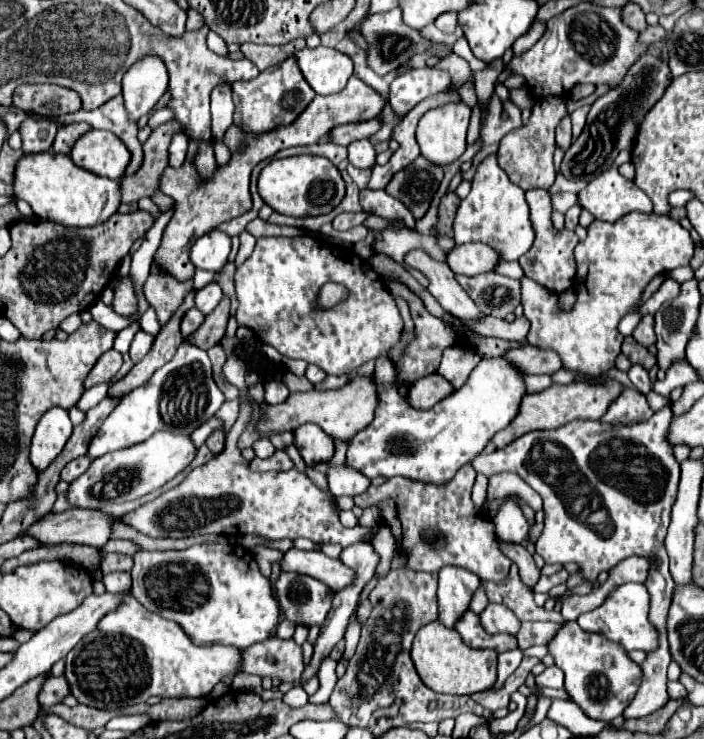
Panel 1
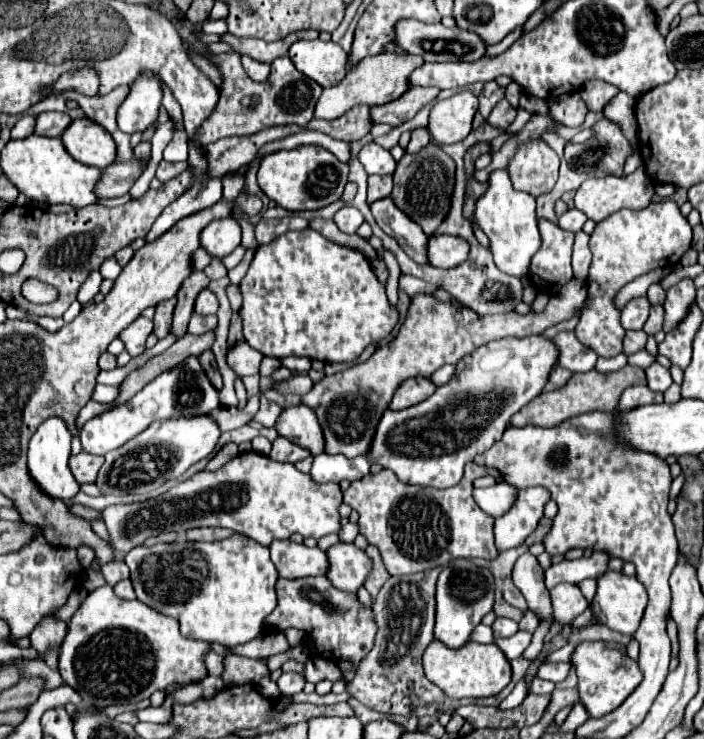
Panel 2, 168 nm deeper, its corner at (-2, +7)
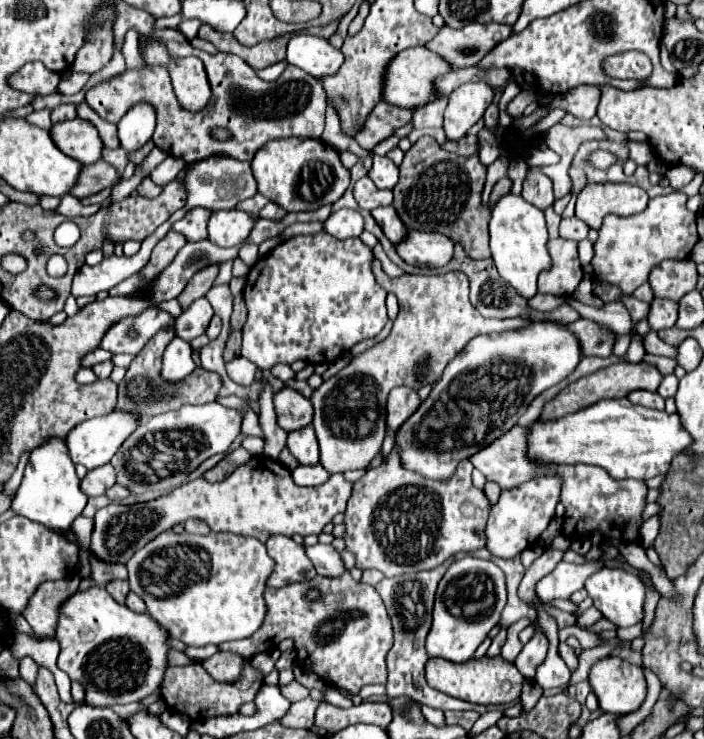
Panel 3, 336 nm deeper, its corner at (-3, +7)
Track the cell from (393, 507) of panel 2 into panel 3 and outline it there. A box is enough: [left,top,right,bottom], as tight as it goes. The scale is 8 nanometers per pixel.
[345,448,489,576]

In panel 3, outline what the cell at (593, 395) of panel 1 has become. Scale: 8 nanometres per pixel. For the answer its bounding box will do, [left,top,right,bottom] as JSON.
[543,362,663,420]

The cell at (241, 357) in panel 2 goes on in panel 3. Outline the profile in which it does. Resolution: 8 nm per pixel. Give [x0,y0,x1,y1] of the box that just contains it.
[227,356,257,386]

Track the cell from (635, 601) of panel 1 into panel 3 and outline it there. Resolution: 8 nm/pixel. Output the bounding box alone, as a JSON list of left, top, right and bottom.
[585,566,645,626]

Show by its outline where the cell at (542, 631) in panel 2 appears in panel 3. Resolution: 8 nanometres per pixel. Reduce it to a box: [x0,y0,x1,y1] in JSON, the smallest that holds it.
[520,678,543,713]

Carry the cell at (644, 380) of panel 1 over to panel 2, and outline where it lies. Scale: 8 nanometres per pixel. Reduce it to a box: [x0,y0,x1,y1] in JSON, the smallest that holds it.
[644,362,672,392]

